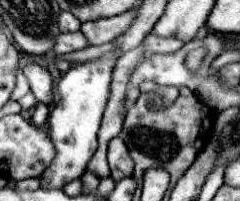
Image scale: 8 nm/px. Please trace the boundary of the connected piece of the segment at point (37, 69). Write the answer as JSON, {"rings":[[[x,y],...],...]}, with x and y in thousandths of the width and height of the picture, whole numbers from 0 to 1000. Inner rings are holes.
{"rings":[[[121,313],[96,333],[96,373],[121,403],[121,433],[138,453],[138,473],[154,483],[163,512],[213,522],[221,512],[221,393],[213,363],[163,323],[163,313]]]}

